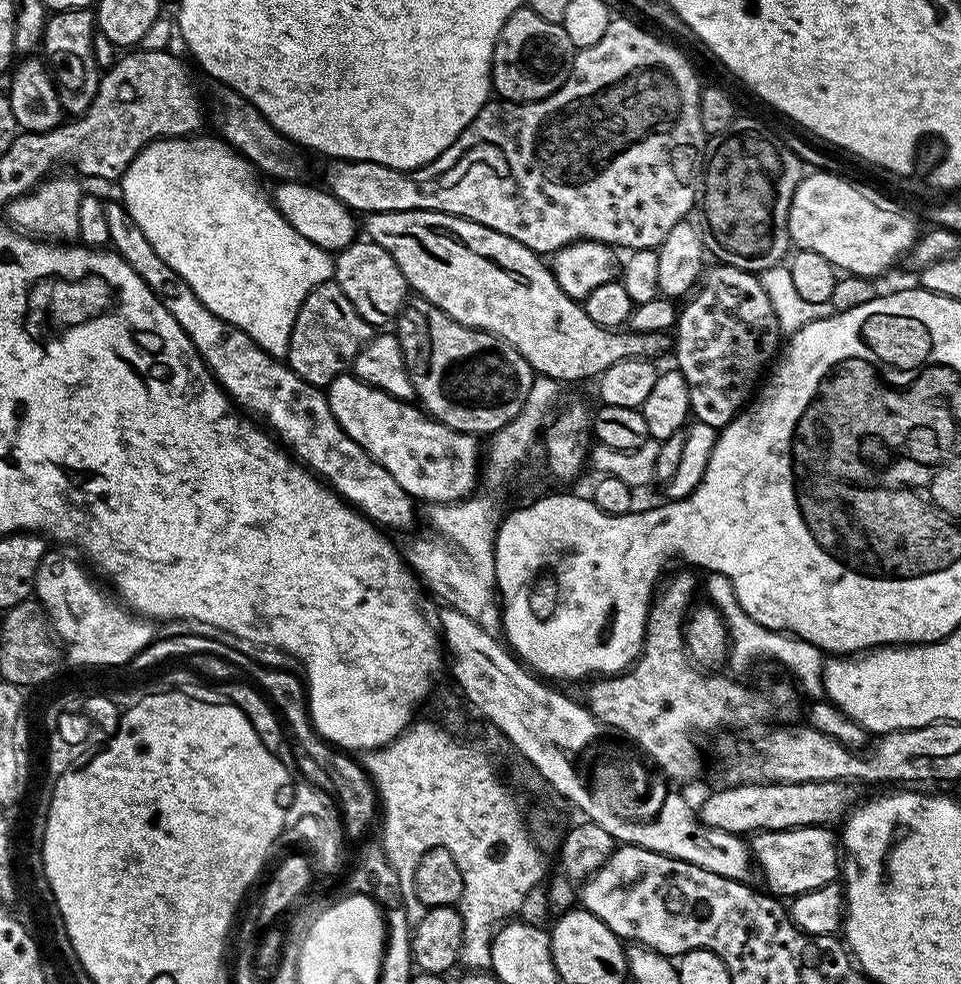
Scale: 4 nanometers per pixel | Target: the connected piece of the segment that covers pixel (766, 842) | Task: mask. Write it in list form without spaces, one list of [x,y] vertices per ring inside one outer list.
[[[817,826],[814,828],[791,828],[790,830],[755,833],[751,837],[750,847],[759,871],[760,868],[764,871],[765,885],[763,884],[763,887],[777,898],[791,898],[833,883],[842,872],[842,844],[837,833],[835,836],[832,831],[831,827]]]

